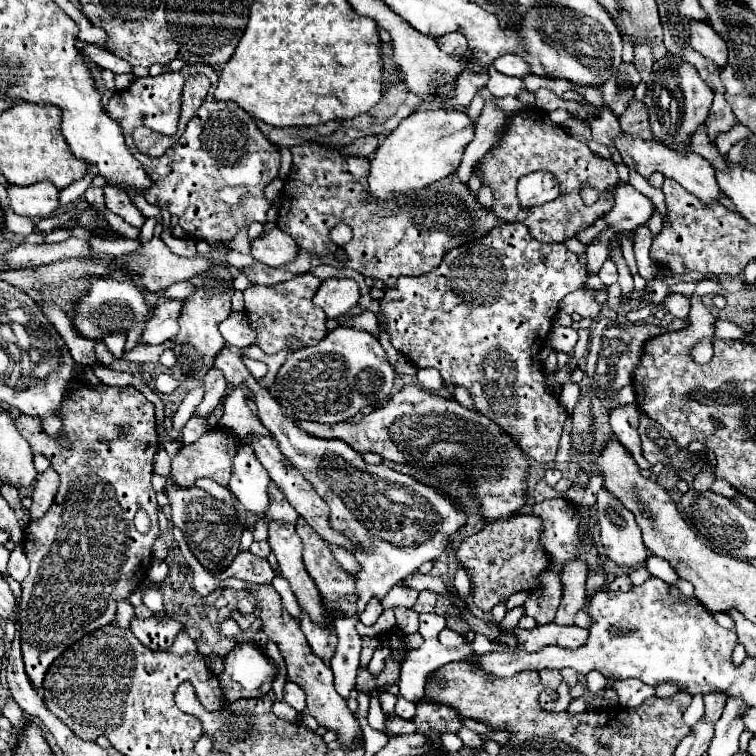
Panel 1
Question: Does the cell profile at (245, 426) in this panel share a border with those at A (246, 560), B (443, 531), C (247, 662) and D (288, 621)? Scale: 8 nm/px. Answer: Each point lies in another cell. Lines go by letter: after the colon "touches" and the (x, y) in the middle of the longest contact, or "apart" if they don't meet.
A: apart
B: touches (264, 426)
C: apart
D: apart

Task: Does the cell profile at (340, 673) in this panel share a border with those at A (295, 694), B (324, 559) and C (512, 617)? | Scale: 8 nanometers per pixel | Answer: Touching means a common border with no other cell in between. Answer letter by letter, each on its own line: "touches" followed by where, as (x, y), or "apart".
A: apart
B: touches (341, 616)
C: apart

